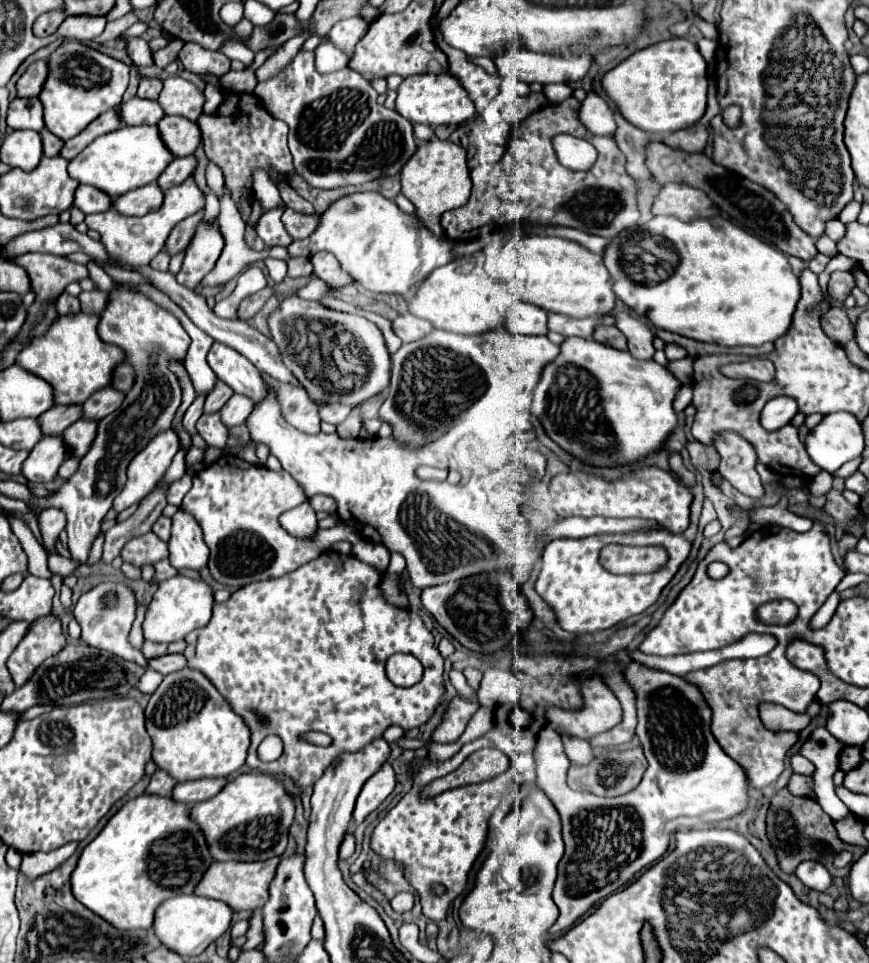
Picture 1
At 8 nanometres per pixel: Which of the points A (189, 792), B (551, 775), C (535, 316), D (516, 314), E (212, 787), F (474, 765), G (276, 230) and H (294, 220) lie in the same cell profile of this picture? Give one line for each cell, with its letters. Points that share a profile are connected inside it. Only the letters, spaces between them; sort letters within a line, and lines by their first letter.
A E
B
C D
F
G
H

